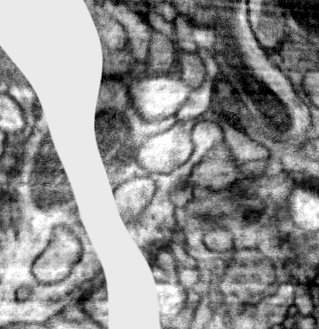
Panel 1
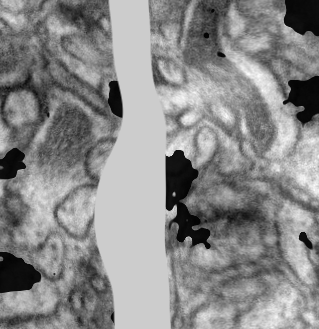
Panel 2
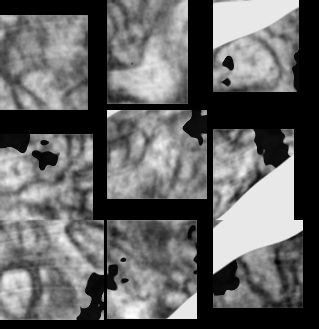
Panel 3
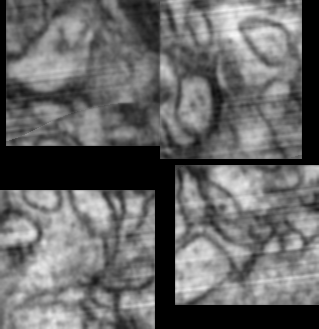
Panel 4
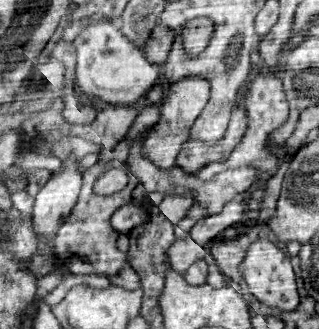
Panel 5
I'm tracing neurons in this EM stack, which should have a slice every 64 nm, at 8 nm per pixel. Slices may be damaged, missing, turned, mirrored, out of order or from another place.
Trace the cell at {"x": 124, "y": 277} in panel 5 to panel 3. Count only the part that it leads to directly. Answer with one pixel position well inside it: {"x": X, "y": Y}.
{"x": 185, "y": 166}

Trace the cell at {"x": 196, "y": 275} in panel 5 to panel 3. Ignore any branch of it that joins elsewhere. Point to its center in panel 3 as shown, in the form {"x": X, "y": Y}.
{"x": 136, "y": 148}

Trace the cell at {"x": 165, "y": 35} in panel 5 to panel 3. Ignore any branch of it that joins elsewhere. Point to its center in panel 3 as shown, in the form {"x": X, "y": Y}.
{"x": 124, "y": 47}

